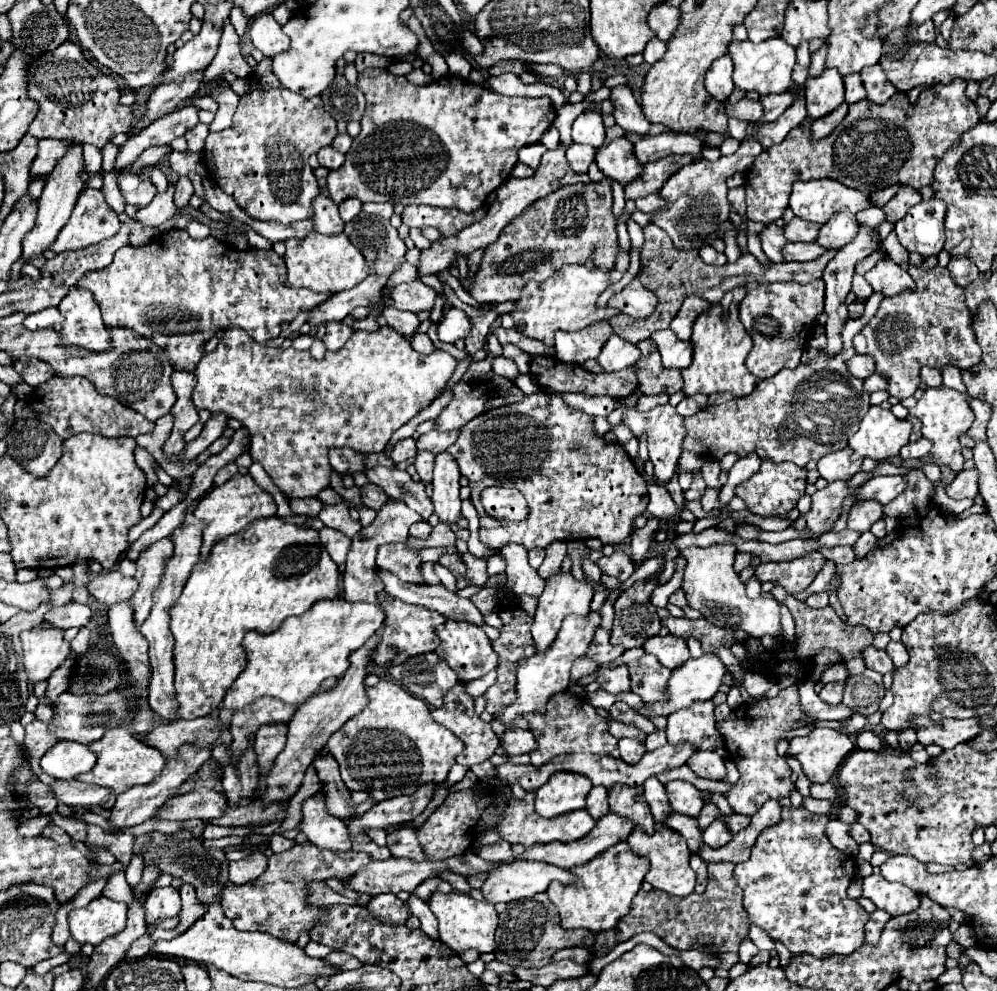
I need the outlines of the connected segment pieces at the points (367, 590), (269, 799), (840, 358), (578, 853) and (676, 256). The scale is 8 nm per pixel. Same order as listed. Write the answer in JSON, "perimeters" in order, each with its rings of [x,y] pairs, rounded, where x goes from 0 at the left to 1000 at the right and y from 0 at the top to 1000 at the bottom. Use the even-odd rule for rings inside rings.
{"perimeters":[[[[389,504],[387,512],[383,512],[383,516],[379,516],[379,522],[365,534],[361,534],[357,538],[357,542],[353,544],[353,552],[349,556],[349,564],[347,564],[347,574],[345,574],[345,602],[351,608],[357,606],[371,606],[377,608],[377,600],[385,594],[381,582],[377,580],[375,572],[375,562],[377,562],[377,554],[383,548],[391,548],[391,546],[407,546],[409,544],[409,534],[413,528],[421,526],[419,518],[409,514],[407,508],[399,506],[399,504]]],[[[383,635],[375,643],[371,643],[367,651],[363,651],[359,657],[355,657],[351,661],[351,675],[347,677],[347,681],[339,687],[339,691],[335,695],[323,697],[323,699],[311,703],[295,719],[293,728],[289,730],[287,754],[279,762],[279,766],[275,768],[275,778],[271,778],[271,786],[267,790],[267,802],[259,802],[265,810],[275,810],[275,806],[283,806],[283,808],[291,806],[299,798],[299,794],[303,792],[303,786],[305,786],[309,772],[313,772],[315,764],[319,762],[319,758],[323,758],[323,754],[327,752],[331,742],[335,738],[339,738],[351,724],[359,721],[367,713],[369,703],[367,703],[365,683],[367,683],[367,673],[369,673],[369,661],[379,651],[381,639],[383,639]]],[[[877,295],[868,305],[865,320],[847,326],[845,354],[841,358],[830,362],[822,354],[814,364],[800,368],[796,374],[780,374],[780,378],[764,382],[752,399],[726,409],[706,411],[686,423],[688,443],[684,445],[684,453],[708,463],[724,463],[730,457],[742,461],[760,457],[762,463],[774,463],[776,467],[794,465],[800,471],[847,453],[851,449],[851,431],[863,427],[865,419],[873,413],[873,397],[867,393],[867,384],[857,382],[849,374],[851,362],[859,358],[855,342],[877,320],[886,301],[884,296]],[[794,423],[800,425],[796,427]]],[[[610,820],[598,828],[598,835],[596,835],[596,839],[592,839],[592,843],[588,843],[572,853],[570,851],[536,853],[536,855],[528,857],[524,867],[532,865],[538,869],[548,869],[552,873],[572,877],[572,875],[578,875],[578,873],[584,873],[584,871],[596,867],[596,863],[608,859],[610,855],[614,855],[622,849],[628,849],[634,837],[636,837],[636,830],[632,830],[632,826],[624,826],[622,822]]],[[[654,225],[646,229],[646,249],[644,249],[644,259],[642,261],[642,275],[640,282],[644,284],[662,284],[662,294],[660,298],[660,308],[656,312],[656,316],[652,320],[646,322],[632,322],[630,318],[618,318],[612,322],[612,328],[616,332],[618,338],[622,338],[624,342],[640,348],[646,342],[652,342],[652,338],[656,334],[662,332],[670,332],[672,324],[676,322],[676,318],[680,316],[684,304],[692,298],[700,298],[704,302],[708,302],[710,306],[722,306],[722,302],[726,300],[726,296],[734,294],[740,288],[748,288],[748,286],[778,286],[778,284],[798,284],[798,286],[812,286],[820,280],[824,280],[824,273],[828,269],[828,265],[841,255],[839,251],[828,253],[828,257],[822,257],[816,263],[808,263],[808,265],[776,265],[770,271],[764,271],[762,265],[756,261],[756,257],[744,257],[738,265],[728,265],[724,269],[716,269],[716,267],[708,267],[702,259],[700,253],[682,253],[674,247],[672,239],[662,231],[656,229]]]]}

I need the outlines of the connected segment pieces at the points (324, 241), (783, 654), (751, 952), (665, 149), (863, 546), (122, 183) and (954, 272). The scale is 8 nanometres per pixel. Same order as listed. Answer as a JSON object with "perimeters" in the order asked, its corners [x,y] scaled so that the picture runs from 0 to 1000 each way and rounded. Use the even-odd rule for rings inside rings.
{"perimeters":[[[[313,233],[305,241],[289,241],[285,263],[289,269],[287,286],[291,286],[291,290],[307,290],[311,294],[339,296],[357,290],[371,275],[371,269],[367,269],[363,255],[347,241],[345,235],[323,237]]],[[[776,592],[774,600],[778,602],[778,606],[786,608],[792,615],[792,619],[794,619],[794,623],[798,627],[798,645],[792,647],[792,649],[780,647],[778,649],[780,653],[774,653],[764,667],[762,665],[750,667],[752,675],[760,677],[764,683],[776,685],[782,691],[782,695],[788,695],[792,691],[804,689],[804,685],[808,685],[812,681],[812,679],[806,679],[806,677],[814,673],[814,671],[804,671],[804,669],[814,667],[816,661],[822,659],[824,655],[837,655],[837,657],[841,657],[841,661],[847,667],[847,673],[849,673],[851,681],[863,681],[869,675],[869,669],[865,665],[865,657],[877,645],[877,641],[869,633],[851,633],[851,631],[847,631],[847,627],[839,621],[839,617],[837,617],[835,610],[830,610],[826,615],[812,615],[804,606],[792,602],[792,598],[788,598],[786,592]]],[[[748,948],[748,950],[744,950],[740,962],[742,962],[742,970],[744,970],[746,974],[750,974],[750,972],[754,970],[754,966],[760,962],[760,956],[758,956],[752,948]]],[[[664,134],[658,138],[646,138],[640,144],[636,144],[636,152],[640,162],[650,164],[664,160],[668,156],[702,156],[704,152],[704,140],[698,136],[672,136]]],[[[869,536],[869,538],[865,538],[863,540],[863,544],[857,548],[857,558],[859,558],[859,564],[865,564],[873,554],[877,554],[879,552],[879,542],[873,538],[873,536]]],[[[120,175],[118,191],[120,191],[124,203],[134,209],[148,207],[156,197],[156,189],[150,181],[142,179],[142,177],[132,177],[132,175]]],[[[955,259],[951,265],[951,273],[953,273],[957,286],[963,290],[969,290],[969,288],[973,288],[973,284],[979,284],[981,275],[983,275],[979,271],[979,267],[973,265],[971,259]]]]}

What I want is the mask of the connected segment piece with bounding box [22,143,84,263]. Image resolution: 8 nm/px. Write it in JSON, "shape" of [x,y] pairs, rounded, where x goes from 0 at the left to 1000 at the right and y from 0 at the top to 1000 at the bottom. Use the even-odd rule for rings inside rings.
{"shape":[[[74,144],[72,150],[58,162],[58,169],[48,177],[48,185],[42,193],[42,199],[38,203],[38,219],[36,219],[36,227],[30,235],[26,235],[22,247],[24,247],[24,253],[22,253],[22,263],[28,265],[32,259],[38,259],[42,257],[52,245],[54,241],[58,239],[58,233],[66,227],[66,223],[70,221],[70,215],[74,211],[74,205],[80,197],[80,193],[84,191],[84,185],[80,181],[80,173],[84,171],[84,158],[82,158],[82,146],[80,144]]]}

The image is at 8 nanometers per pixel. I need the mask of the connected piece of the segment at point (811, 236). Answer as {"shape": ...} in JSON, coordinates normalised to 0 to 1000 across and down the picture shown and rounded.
{"shape":[[[800,219],[786,227],[786,237],[790,243],[816,243],[820,239],[820,233],[822,233],[820,225],[808,225],[806,221]]]}

